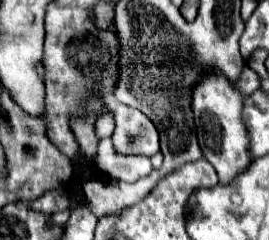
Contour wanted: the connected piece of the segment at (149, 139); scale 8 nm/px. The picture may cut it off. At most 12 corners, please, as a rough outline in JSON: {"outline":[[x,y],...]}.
{"outline":[[114,108],[118,154],[154,156],[158,130],[140,110]]}

